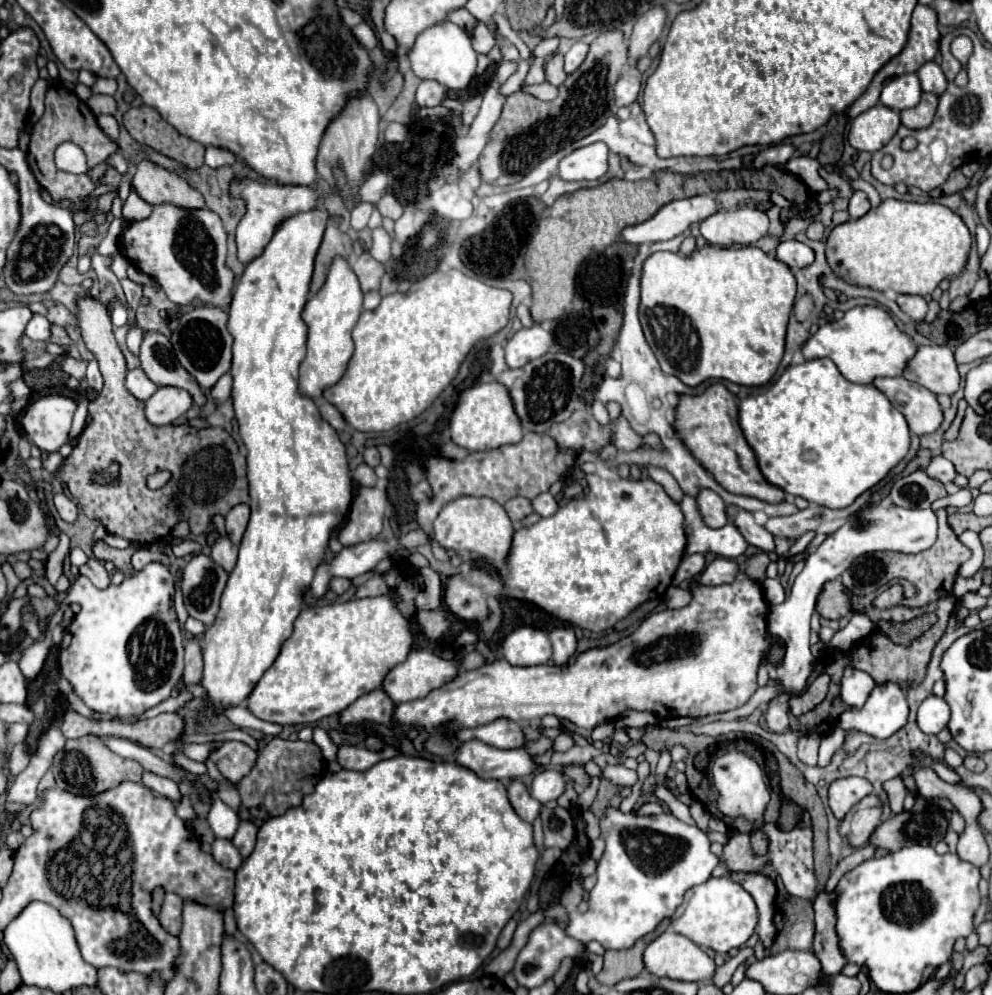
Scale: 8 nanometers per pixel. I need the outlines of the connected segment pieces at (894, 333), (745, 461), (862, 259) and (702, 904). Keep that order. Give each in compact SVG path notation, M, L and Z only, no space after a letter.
M861 305L849 309L843 319L825 323L819 331L803 345L805 359L829 357L841 371L841 375L853 383L869 385L877 377L897 377L905 371L905 363L917 353L913 337L903 333L891 315L877 305Z
M713 383L711 387L707 387L705 393L697 397L681 395L675 425L685 447L703 463L703 467L715 477L715 481L721 487L725 487L729 493L757 497L767 503L785 501L785 491L771 485L763 477L757 465L755 451L745 441L743 431L739 427L739 399L733 393L729 393L725 385Z
M885 199L861 219L837 225L827 239L827 261L835 275L877 291L893 289L929 295L943 279L959 277L967 265L973 237L963 219L941 203Z
M711 877L703 885L691 887L673 915L673 929L701 947L727 953L733 947L743 947L745 941L755 933L759 911L755 899L729 877Z

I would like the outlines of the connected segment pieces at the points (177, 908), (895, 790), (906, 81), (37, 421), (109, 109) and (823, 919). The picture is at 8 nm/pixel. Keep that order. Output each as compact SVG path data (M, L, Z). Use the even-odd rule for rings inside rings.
M175 893L165 895L165 901L163 901L163 907L159 913L159 921L173 935L179 935L179 931L181 931L181 907L183 907L183 901L179 895L175 895Z
M895 777L893 781L887 781L887 783L885 783L885 791L887 791L887 800L891 811L894 814L899 814L899 811L903 810L905 797L909 795L909 789L905 787L903 779L901 779L901 777ZM891 799L893 799L895 805L891 803Z
M905 73L885 83L881 91L881 103L895 111L903 111L903 109L915 107L921 101L921 95L923 91L921 91L921 81L917 79L917 75Z
M57 393L41 395L31 401L31 405L27 405L23 429L41 451L55 453L69 441L75 409L77 403L73 397Z
M93 94L87 101L87 105L95 115L114 115L117 110L115 99L108 95Z
M823 891L815 899L815 919L817 919L817 931L815 931L815 943L813 951L819 957L823 965L823 973L839 973L845 965L847 959L841 955L835 923L837 923L837 913L833 911L833 899L837 899L835 891Z

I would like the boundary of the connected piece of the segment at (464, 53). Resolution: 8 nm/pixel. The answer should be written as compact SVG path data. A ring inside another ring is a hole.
M441 21L417 35L409 51L409 63L419 79L435 79L451 91L465 91L475 77L477 51L471 45L469 31L461 29L451 21Z

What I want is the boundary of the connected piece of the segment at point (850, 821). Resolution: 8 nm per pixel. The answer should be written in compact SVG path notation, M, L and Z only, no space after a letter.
M875 793L867 795L841 821L841 835L845 835L853 847L861 847L863 843L869 841L869 835L877 829L881 811L883 811L881 799Z

